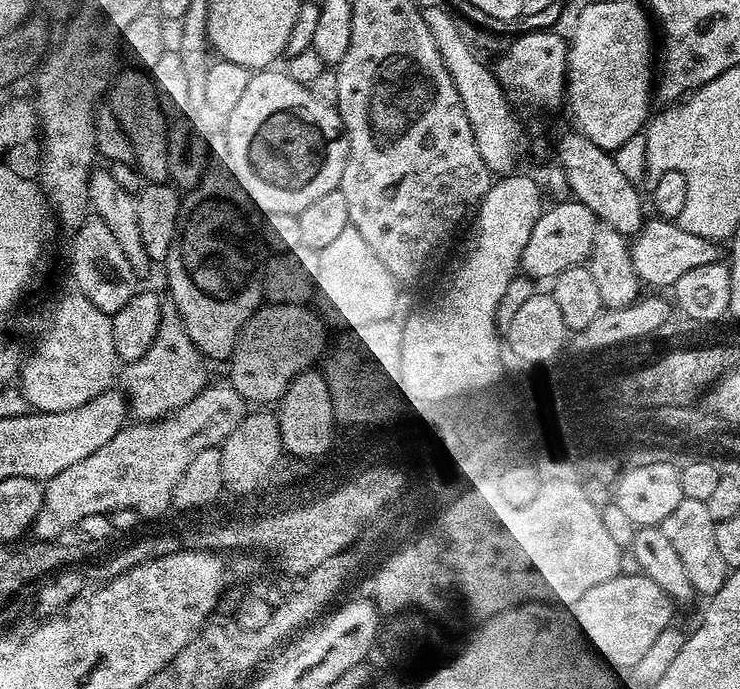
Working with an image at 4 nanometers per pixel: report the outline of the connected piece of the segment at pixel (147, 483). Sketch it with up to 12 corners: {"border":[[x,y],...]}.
{"border":[[209,383],[160,420],[129,423],[54,474],[32,523],[55,540],[81,518],[172,508],[202,450],[250,411]]}

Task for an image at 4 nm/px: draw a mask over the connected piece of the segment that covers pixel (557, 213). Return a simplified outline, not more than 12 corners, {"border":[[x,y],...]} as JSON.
{"border":[[574,198],[545,207],[523,275],[543,282],[584,264],[596,215]]}

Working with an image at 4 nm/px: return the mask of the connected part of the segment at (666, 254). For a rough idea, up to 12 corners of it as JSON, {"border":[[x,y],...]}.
{"border":[[645,219],[631,237],[638,278],[668,290],[721,262],[721,245],[671,219]]}

